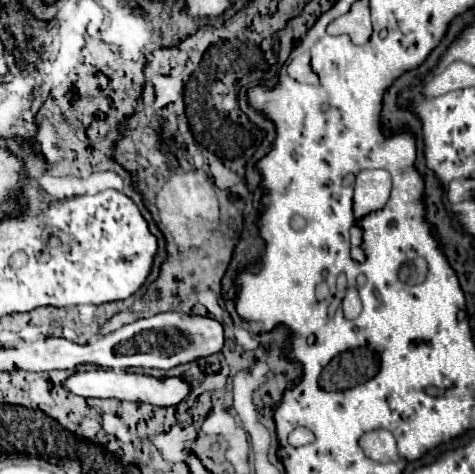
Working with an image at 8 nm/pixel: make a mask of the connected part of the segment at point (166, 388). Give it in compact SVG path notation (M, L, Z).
M113 369L77 371L63 381L63 387L81 397L115 397L115 399L125 399L125 401L149 403L155 407L175 407L191 393L189 381L181 377L151 377L151 375L123 373L123 371L113 371Z

